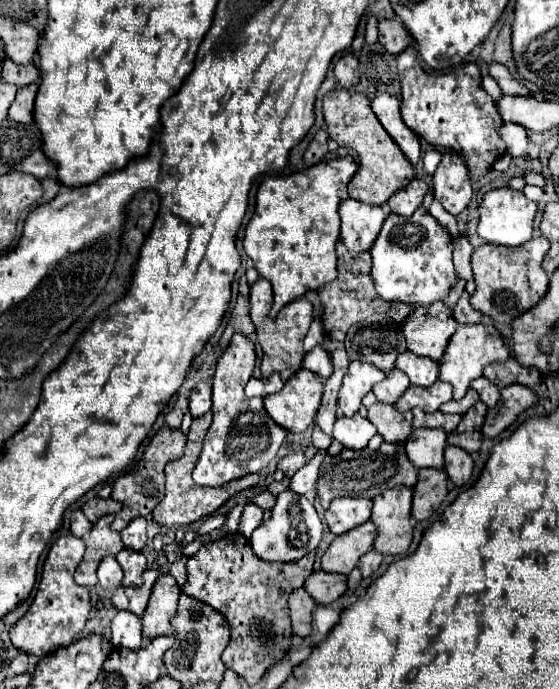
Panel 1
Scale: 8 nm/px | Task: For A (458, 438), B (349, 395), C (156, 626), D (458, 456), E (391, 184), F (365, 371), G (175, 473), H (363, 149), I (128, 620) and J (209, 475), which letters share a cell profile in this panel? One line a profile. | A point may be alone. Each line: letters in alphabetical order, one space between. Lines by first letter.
A
B F
C
D
E H
G
I
J

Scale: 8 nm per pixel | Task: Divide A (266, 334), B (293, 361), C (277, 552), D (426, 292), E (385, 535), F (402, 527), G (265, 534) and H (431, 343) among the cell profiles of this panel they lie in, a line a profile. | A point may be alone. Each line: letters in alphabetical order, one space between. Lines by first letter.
A B
C G
D
E F
H

